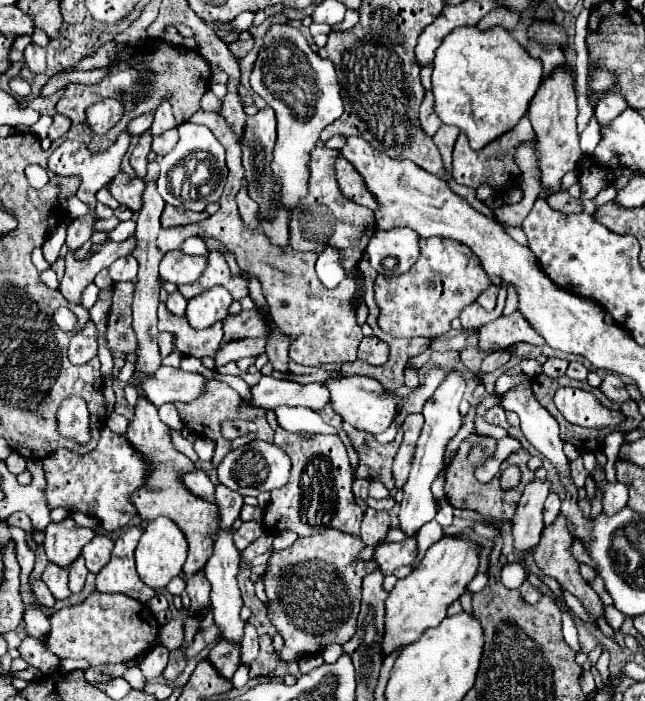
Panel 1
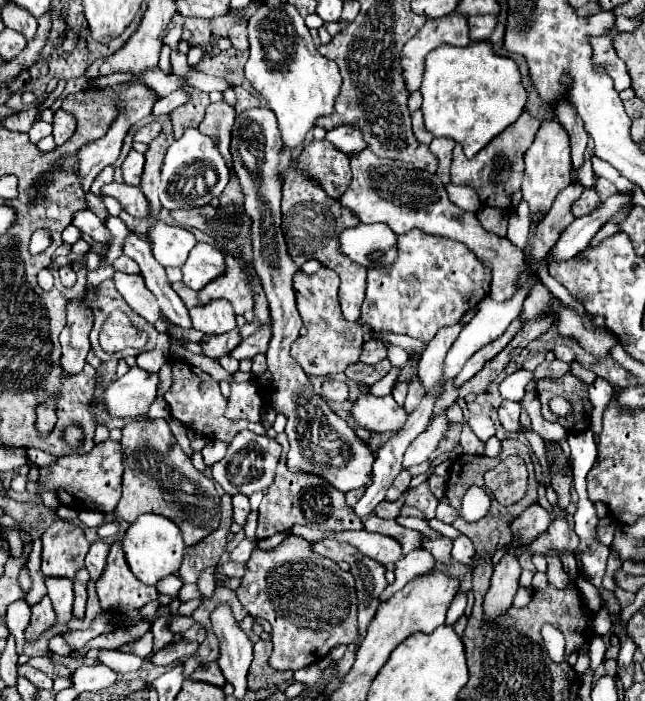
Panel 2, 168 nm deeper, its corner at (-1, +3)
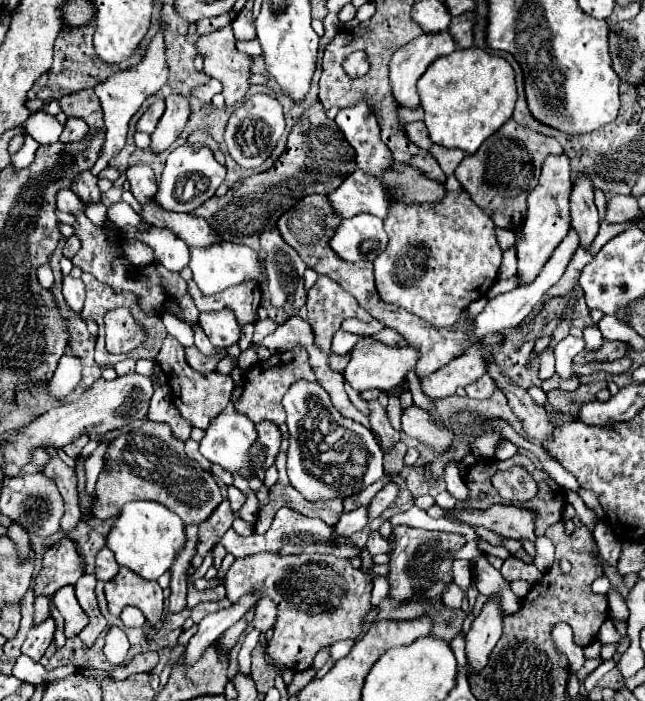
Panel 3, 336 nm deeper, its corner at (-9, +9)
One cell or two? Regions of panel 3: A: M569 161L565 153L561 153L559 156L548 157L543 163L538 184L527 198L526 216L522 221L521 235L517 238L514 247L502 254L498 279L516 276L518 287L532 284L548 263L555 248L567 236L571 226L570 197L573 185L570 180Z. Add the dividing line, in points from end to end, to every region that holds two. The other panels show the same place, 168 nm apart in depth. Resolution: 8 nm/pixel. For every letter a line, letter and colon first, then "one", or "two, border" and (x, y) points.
A: two, border (514, 246), (516, 258), (515, 275)

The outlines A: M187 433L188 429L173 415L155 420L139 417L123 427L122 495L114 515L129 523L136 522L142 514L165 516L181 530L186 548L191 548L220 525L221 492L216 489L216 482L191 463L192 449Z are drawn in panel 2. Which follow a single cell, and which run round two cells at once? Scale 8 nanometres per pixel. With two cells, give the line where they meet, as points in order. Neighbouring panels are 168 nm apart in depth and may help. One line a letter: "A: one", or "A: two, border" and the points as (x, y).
A: two, border (166, 419), (172, 436), (189, 457)

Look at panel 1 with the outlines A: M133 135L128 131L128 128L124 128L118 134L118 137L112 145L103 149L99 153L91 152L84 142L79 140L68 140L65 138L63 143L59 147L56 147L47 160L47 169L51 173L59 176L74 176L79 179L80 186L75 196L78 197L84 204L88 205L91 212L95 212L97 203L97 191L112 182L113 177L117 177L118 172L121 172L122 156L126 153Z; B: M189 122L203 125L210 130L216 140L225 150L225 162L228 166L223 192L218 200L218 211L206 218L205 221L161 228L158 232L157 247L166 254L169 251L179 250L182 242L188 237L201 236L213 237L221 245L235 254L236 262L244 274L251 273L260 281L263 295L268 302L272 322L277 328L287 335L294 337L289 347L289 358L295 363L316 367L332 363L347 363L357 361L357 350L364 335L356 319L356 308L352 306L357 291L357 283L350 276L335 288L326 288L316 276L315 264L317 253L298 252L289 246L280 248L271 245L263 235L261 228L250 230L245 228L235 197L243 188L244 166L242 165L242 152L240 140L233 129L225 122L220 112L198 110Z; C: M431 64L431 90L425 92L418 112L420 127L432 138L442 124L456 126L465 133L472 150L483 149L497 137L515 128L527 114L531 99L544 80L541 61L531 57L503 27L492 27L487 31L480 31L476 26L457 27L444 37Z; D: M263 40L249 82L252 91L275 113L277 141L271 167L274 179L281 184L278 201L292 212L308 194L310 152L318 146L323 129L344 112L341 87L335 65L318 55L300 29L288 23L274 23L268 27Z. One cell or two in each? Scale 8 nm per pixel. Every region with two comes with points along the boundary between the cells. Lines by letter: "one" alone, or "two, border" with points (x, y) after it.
A: one
B: one
C: two, border (431, 90), (433, 110), (436, 117), (443, 123)
D: one

